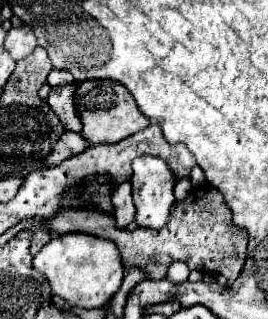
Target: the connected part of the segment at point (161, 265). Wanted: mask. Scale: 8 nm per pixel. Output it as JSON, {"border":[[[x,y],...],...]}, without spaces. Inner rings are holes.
{"border":[[[212,186],[206,190],[194,190],[184,200],[174,202],[170,208],[170,218],[162,230],[136,228],[130,232],[130,230],[118,228],[114,218],[106,212],[74,210],[74,208],[60,208],[54,218],[44,222],[44,226],[52,234],[84,232],[84,234],[94,234],[94,236],[112,240],[122,254],[124,268],[126,270],[140,268],[146,272],[148,280],[164,278],[168,266],[174,260],[182,260],[188,264],[190,270],[218,272],[220,276],[228,278],[228,284],[232,284],[238,278],[246,260],[248,232],[232,224],[230,208],[226,206],[222,194]]]}

